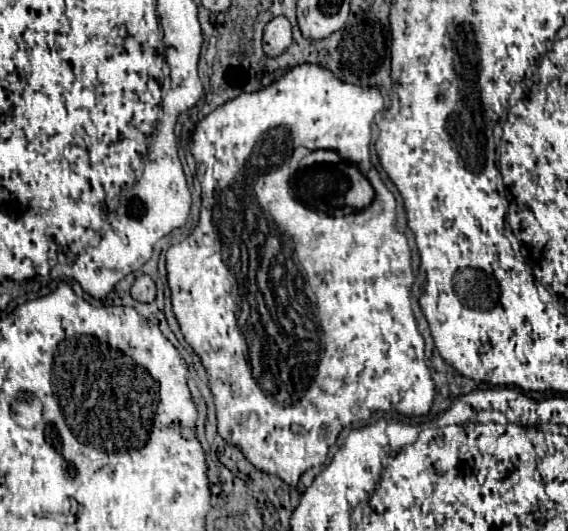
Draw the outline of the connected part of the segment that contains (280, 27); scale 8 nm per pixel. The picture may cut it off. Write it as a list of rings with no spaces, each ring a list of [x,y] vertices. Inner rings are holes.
[[[279,16],[273,18],[267,26],[265,26],[265,34],[263,34],[263,52],[271,58],[283,54],[287,48],[291,46],[291,24],[287,18]]]

